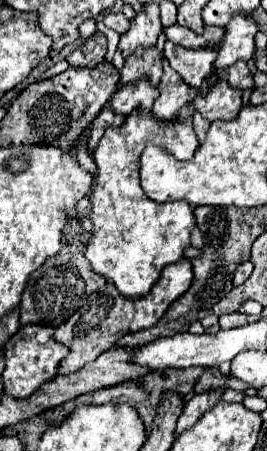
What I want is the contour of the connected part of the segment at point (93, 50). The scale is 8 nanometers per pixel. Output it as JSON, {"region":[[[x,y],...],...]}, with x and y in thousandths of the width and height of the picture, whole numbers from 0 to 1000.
{"region":[[[363,71],[363,75],[348,75],[333,89],[318,89],[311,102],[296,102],[288,111],[273,111],[273,115],[251,124],[251,137],[258,137],[266,146],[281,146],[281,151],[356,146],[356,142],[386,137],[393,115],[401,115],[401,84],[393,84],[393,75]]]}

